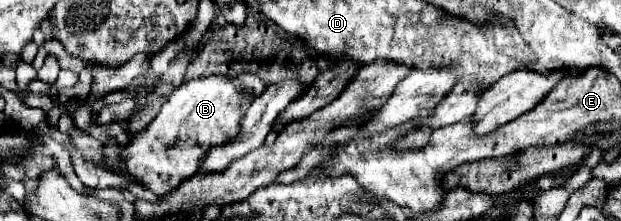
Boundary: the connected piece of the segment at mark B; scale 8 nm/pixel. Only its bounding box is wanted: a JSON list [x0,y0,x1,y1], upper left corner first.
[105,75,253,195]

